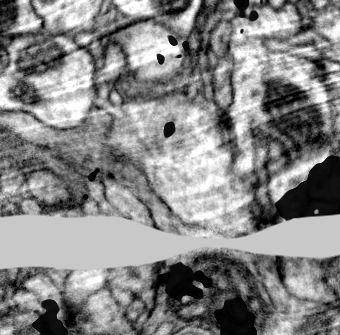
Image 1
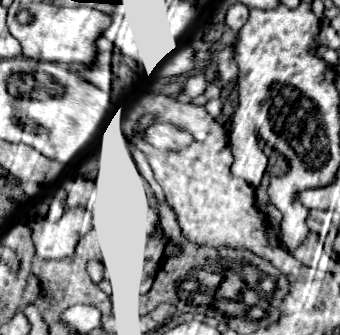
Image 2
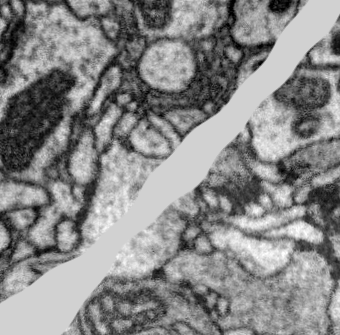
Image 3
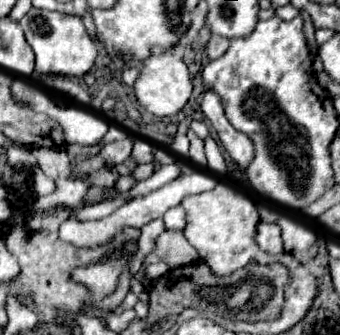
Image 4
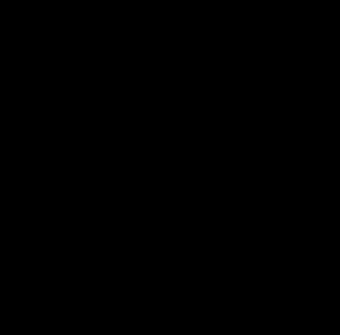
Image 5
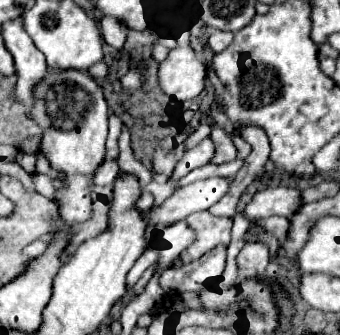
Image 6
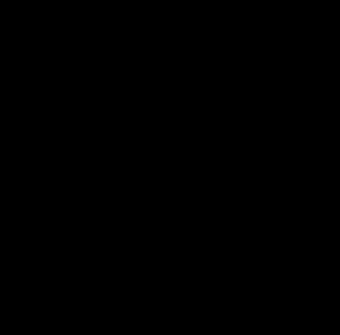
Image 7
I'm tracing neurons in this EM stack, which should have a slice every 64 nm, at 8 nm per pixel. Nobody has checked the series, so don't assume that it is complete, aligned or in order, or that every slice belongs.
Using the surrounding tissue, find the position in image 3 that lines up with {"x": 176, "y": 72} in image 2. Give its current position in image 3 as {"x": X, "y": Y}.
{"x": 152, "y": 81}

